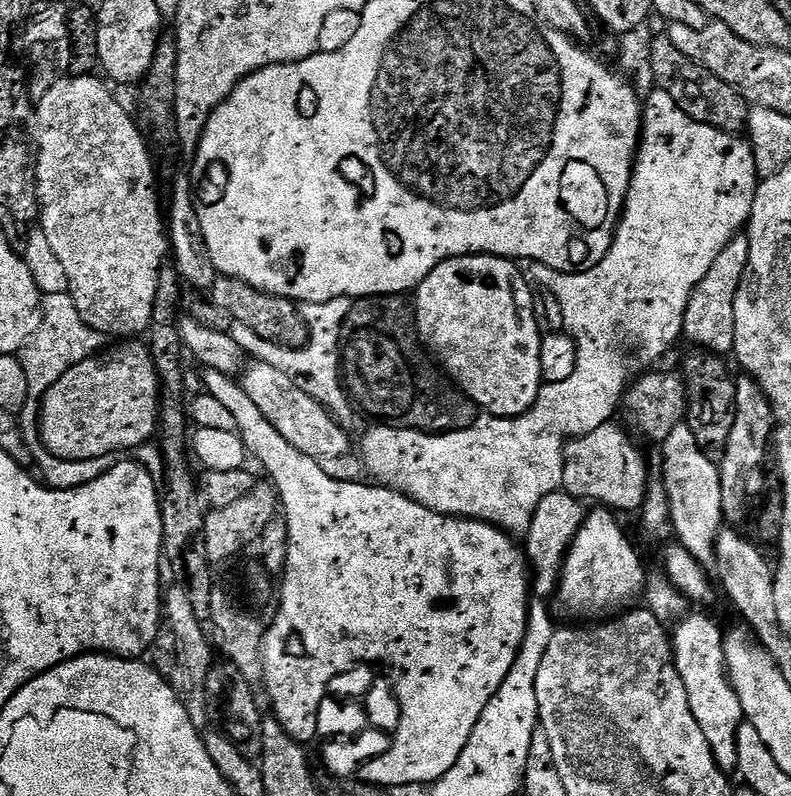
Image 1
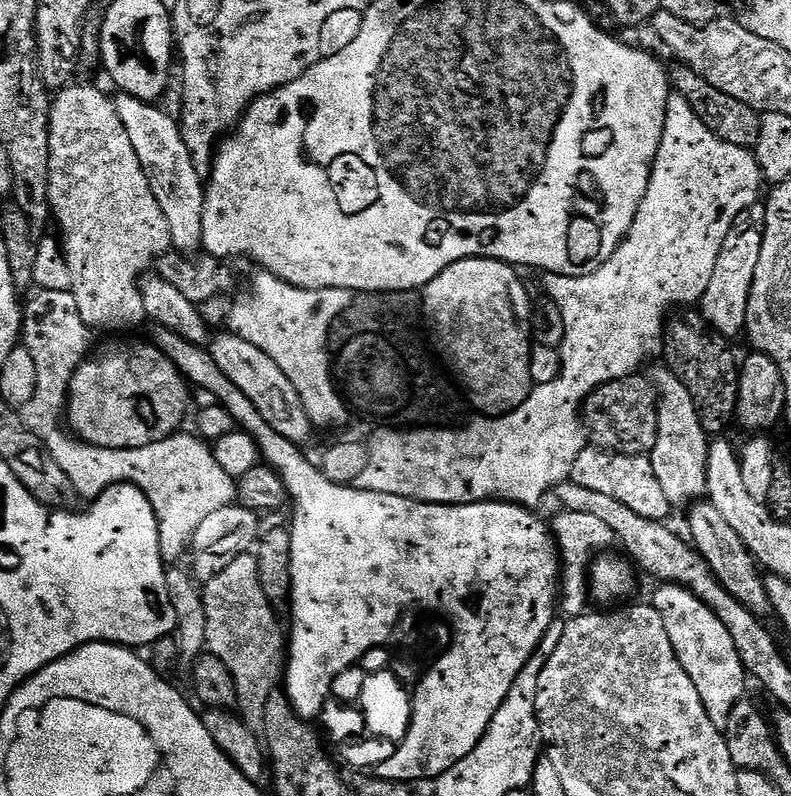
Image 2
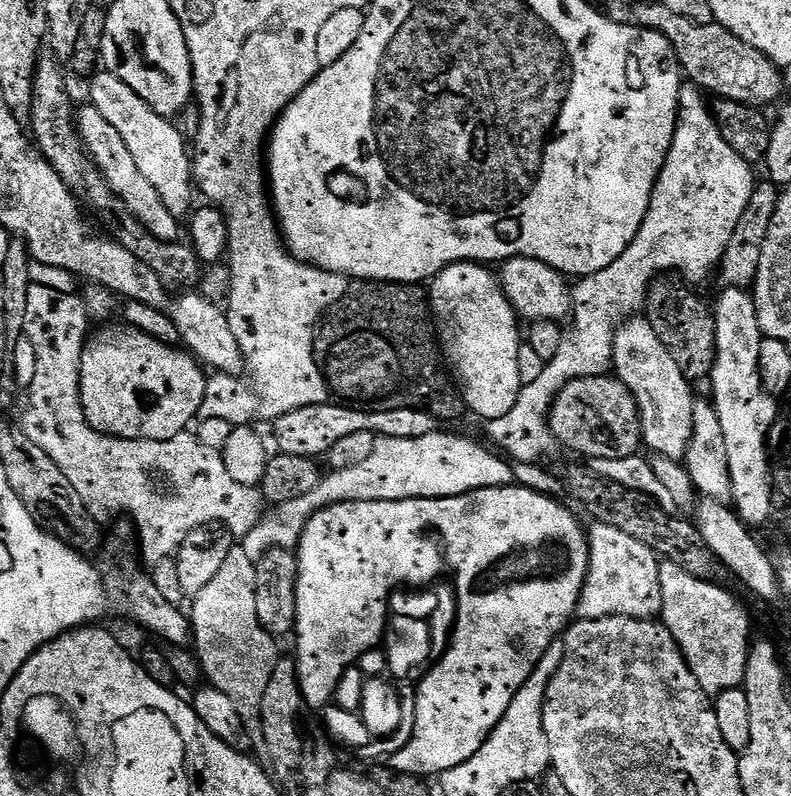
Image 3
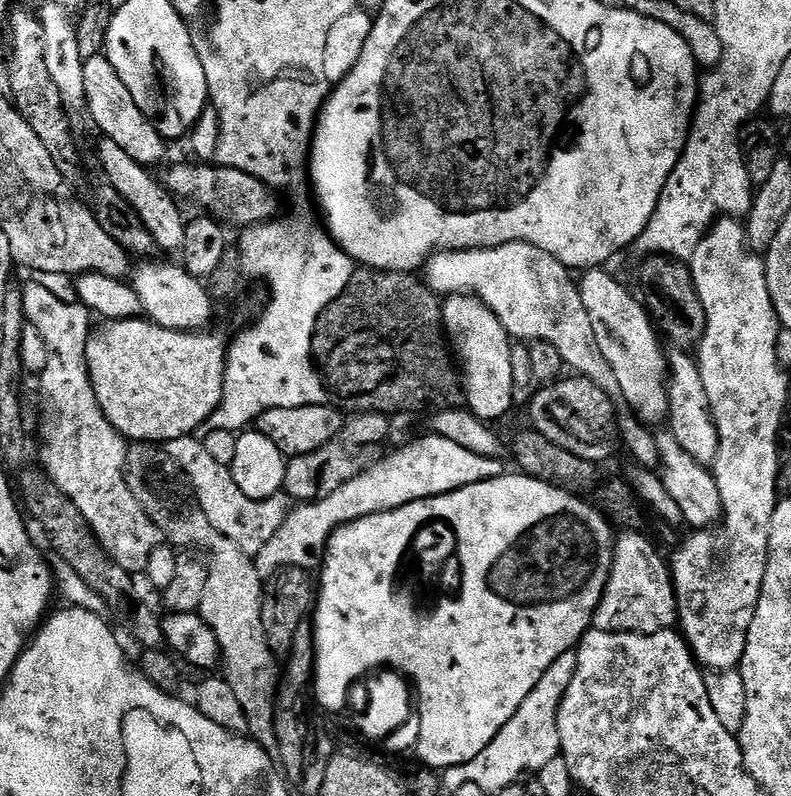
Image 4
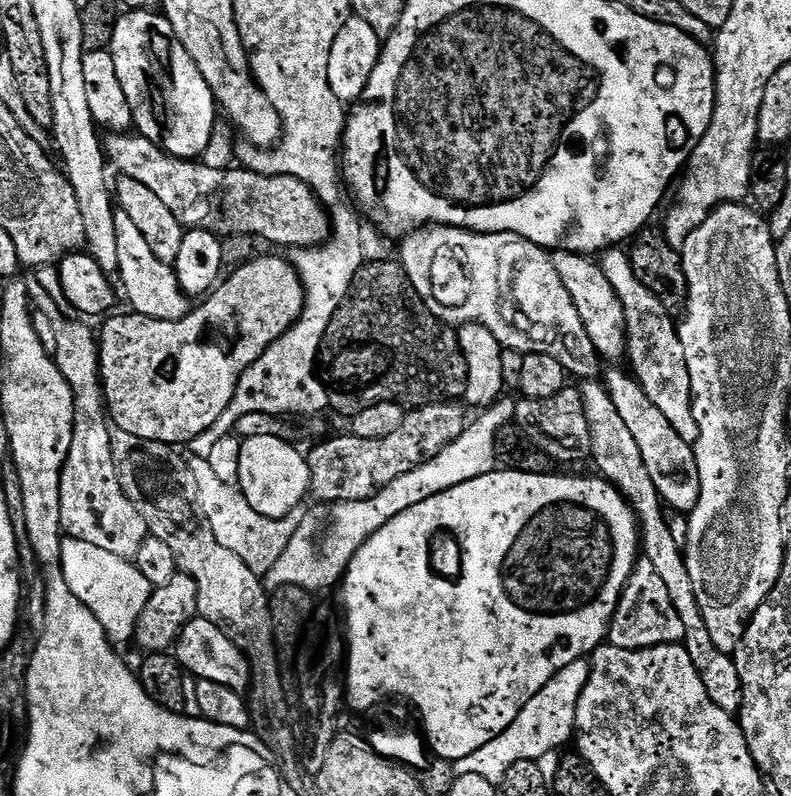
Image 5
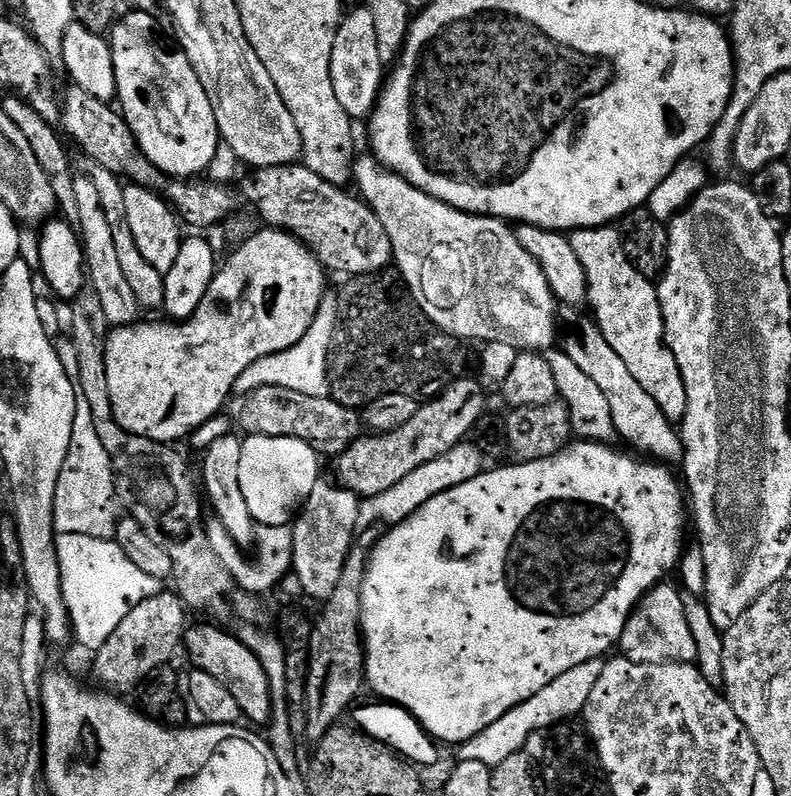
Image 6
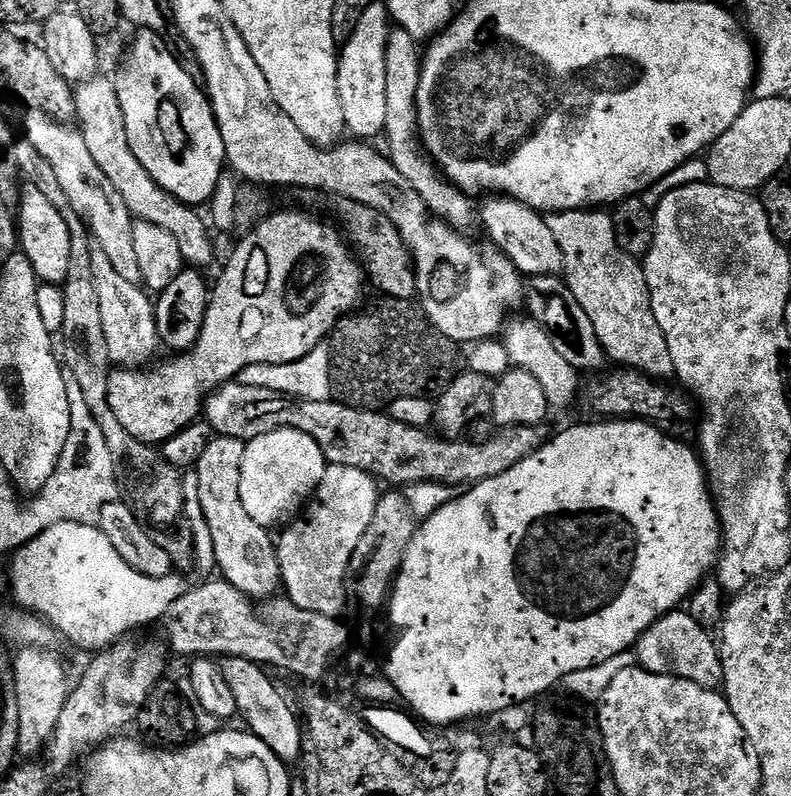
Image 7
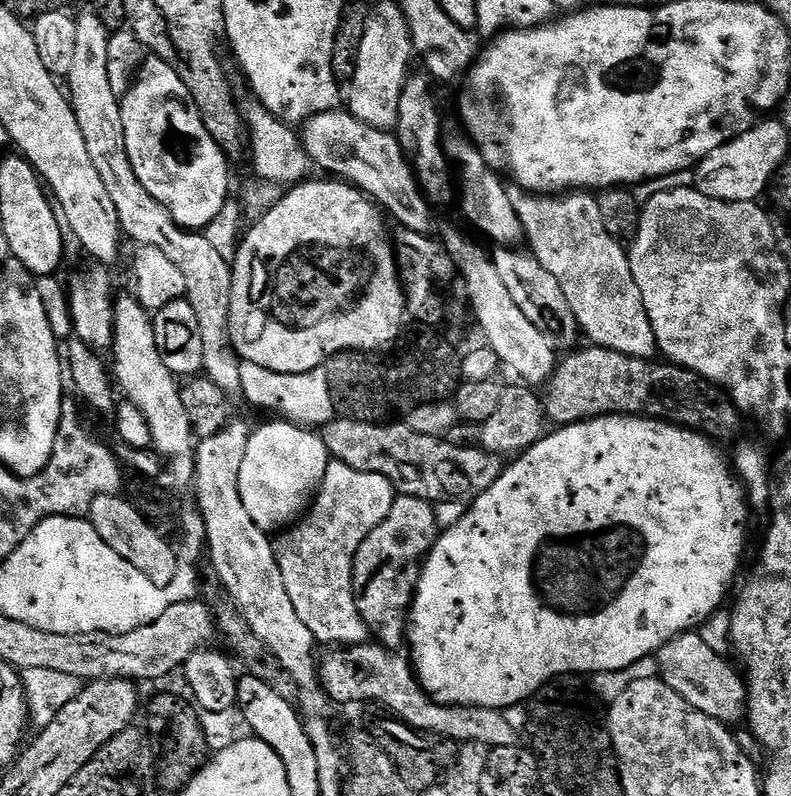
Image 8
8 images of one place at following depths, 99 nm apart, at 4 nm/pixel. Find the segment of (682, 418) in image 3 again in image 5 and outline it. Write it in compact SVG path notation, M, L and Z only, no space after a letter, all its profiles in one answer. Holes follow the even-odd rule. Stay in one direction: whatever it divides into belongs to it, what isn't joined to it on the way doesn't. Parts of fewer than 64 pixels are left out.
M578 252L551 253L554 270L558 270L558 278L562 278L562 286L570 290L570 298L574 298L574 306L578 306L578 314L582 318L582 326L586 326L586 334L590 334L590 342L594 342L597 353L605 361L620 362L626 356L626 333L624 331L624 307L614 294L614 288L601 270L595 259Z

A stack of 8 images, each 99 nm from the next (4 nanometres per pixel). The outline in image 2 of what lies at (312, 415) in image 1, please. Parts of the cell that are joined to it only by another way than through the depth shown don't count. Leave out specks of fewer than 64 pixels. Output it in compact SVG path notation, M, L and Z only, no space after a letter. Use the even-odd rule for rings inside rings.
M229 330L216 335L211 337L210 351L214 362L218 362L218 370L222 370L222 374L226 374L226 378L230 378L230 382L234 382L234 386L238 386L238 390L242 390L250 402L254 402L258 414L262 414L270 427L282 434L282 438L301 446L307 445L307 440L314 432L314 425L295 393L294 386L290 384L290 379L286 378L274 359Z

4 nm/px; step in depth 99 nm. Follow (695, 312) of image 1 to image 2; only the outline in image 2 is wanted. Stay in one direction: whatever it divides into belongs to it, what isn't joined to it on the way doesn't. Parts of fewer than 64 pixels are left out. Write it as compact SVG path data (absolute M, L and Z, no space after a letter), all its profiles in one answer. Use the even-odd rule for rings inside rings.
M753 206L747 212L743 212L730 226L730 234L726 234L726 242L722 242L722 250L718 254L718 262L714 262L714 274L710 274L710 284L706 286L704 297L698 305L699 315L705 325L713 332L725 337L741 335L744 332L745 310L748 306L749 292L752 289L754 270L758 268L758 254L764 237L764 209Z

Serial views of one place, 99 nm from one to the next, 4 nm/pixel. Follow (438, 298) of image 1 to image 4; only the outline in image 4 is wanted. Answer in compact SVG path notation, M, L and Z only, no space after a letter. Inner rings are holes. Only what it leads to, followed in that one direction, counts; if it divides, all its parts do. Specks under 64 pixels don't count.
M461 294L447 297L447 299L448 328L452 331L448 340L455 351L456 348L460 351L458 364L462 369L462 387L466 408L469 412L476 415L478 419L485 422L500 420L511 410L512 396L515 397L517 395L516 387L514 386L514 370L510 367L510 358L512 357L512 349L514 347L513 341L510 339L508 331L502 326L502 322L498 322L495 314L482 301L477 300L475 296Z

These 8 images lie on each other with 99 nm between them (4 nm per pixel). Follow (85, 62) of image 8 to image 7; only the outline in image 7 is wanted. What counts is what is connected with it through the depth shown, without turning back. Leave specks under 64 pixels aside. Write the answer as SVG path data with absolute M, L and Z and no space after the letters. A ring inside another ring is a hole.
M101 74L93 75L92 79L85 80L75 89L76 114L80 133L91 137L92 132L100 132L86 142L86 150L90 150L94 162L98 162L98 170L110 178L114 190L122 194L122 202L126 202L129 212L137 221L145 220L162 230L166 230L178 242L178 250L182 252L185 265L200 266L212 260L212 240L208 237L209 225L205 217L199 216L195 207L183 204L176 200L169 192L162 190L150 174L146 174L146 166L134 158L134 150L130 150L130 142L126 134L126 122L122 114L122 106L118 102L116 85Z

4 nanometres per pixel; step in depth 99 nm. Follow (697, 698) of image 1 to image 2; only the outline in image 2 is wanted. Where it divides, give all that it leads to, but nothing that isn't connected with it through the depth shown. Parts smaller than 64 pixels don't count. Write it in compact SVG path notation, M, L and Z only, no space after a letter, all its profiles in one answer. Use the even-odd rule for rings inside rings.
M661 583L657 588L650 603L662 616L662 626L670 636L670 646L674 648L682 670L690 674L690 682L694 682L694 690L698 690L698 698L702 700L708 717L717 726L723 725L730 710L746 696L746 673L734 642L726 626L690 589L668 583Z

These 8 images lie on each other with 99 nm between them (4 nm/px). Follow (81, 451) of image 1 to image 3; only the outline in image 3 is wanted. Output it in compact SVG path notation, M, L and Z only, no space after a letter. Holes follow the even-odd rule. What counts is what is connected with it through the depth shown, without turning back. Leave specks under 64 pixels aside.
M112 326L101 327L104 328L101 332L93 331L84 342L80 363L80 401L88 425L103 436L119 440L172 440L189 427L187 424L191 420L197 419L207 386L205 369L187 351L150 338L150 334L142 334L142 330L127 326L108 327Z

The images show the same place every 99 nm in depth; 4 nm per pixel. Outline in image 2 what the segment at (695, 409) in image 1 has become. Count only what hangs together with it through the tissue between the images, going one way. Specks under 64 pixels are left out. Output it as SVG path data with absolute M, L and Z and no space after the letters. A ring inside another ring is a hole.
M669 319L664 325L662 360L668 369L690 390L690 398L696 407L698 422L705 433L720 434L724 423L733 415L736 407L738 360L728 349L729 341L707 327L703 319Z

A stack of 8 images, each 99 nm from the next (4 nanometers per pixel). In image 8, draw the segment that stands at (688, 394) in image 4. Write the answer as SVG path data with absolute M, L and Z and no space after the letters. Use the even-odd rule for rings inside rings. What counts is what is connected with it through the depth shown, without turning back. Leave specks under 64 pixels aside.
M520 186L508 188L508 197L512 199L514 210L524 228L523 239L528 240L527 247L531 255L536 257L554 278L558 278L558 286L562 286L562 294L566 294L566 302L570 302L570 310L574 310L574 318L579 331L589 336L591 343L597 348L618 350L618 354L630 354L643 360L653 359L658 349L654 338L654 326L650 326L650 318L646 308L642 306L642 294L638 290L638 282L630 270L628 253L625 245L617 237L612 236L602 226L602 213L598 211L596 196L584 190L568 190L563 194L537 194Z

